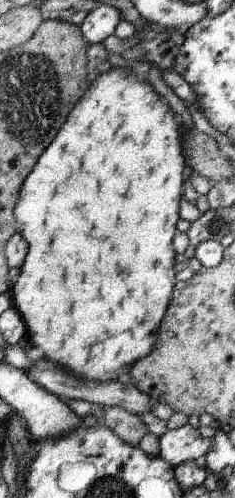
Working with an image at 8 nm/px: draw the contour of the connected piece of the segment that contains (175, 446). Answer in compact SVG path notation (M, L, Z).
M187 423L178 429L167 430L158 438L160 458L176 468L185 463L202 463L202 457L207 457L211 451L214 437L203 437L198 429Z

